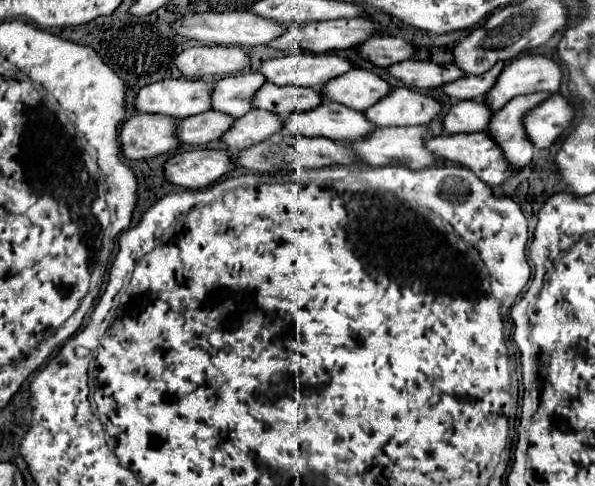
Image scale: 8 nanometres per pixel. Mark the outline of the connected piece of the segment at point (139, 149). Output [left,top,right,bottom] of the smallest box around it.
[120,114,180,160]

